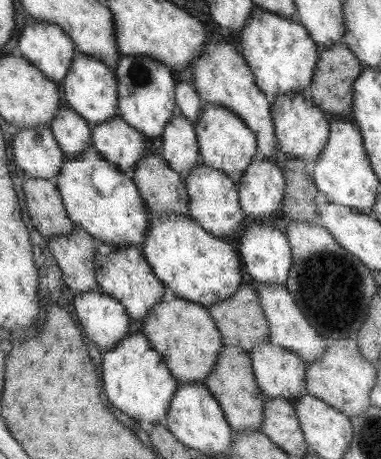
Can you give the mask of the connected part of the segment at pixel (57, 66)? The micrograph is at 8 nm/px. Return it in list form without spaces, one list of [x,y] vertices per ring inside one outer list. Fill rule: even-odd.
[[[29,18],[20,31],[18,51],[23,58],[36,66],[36,69],[42,71],[44,77],[61,83],[68,73],[68,68],[71,67],[76,49],[74,42],[64,33],[63,29],[60,29],[59,25]]]

